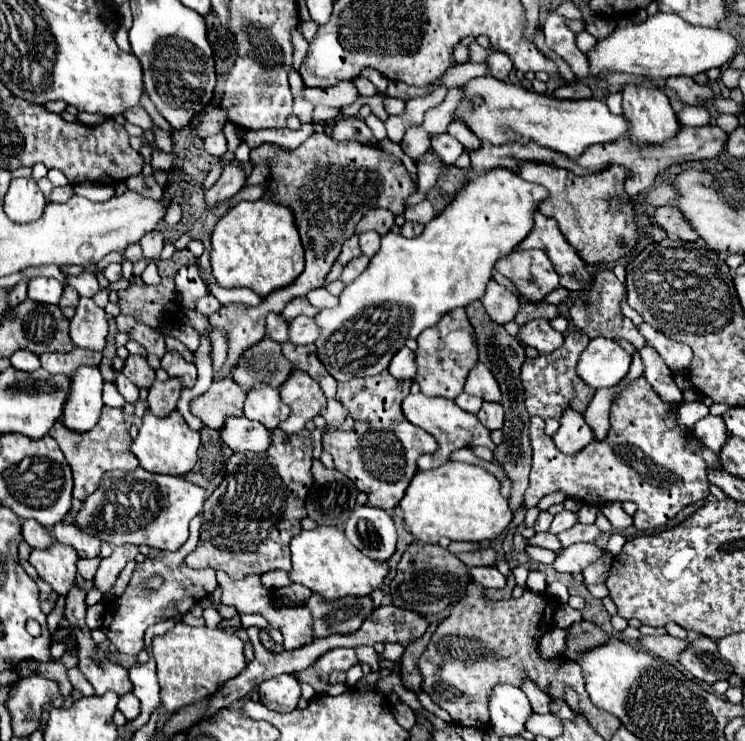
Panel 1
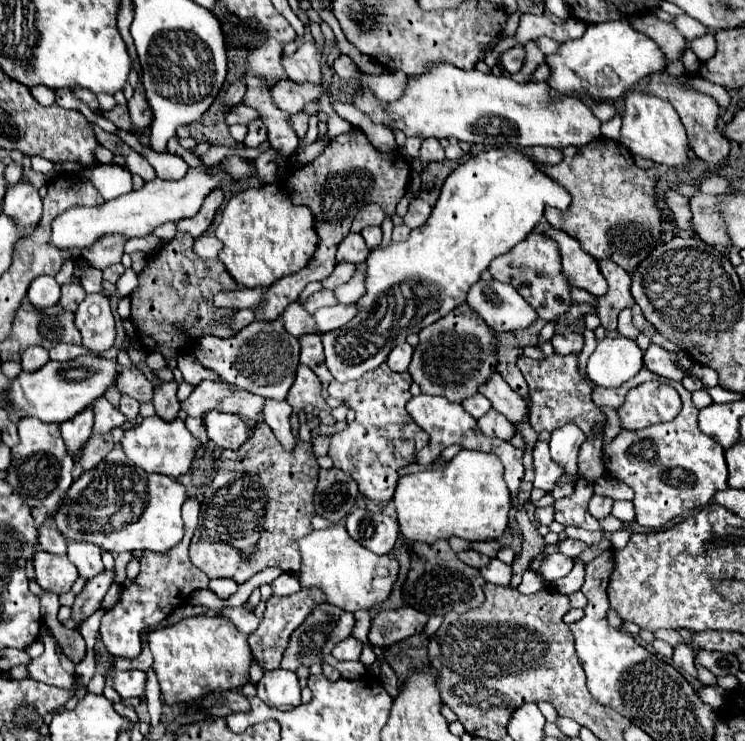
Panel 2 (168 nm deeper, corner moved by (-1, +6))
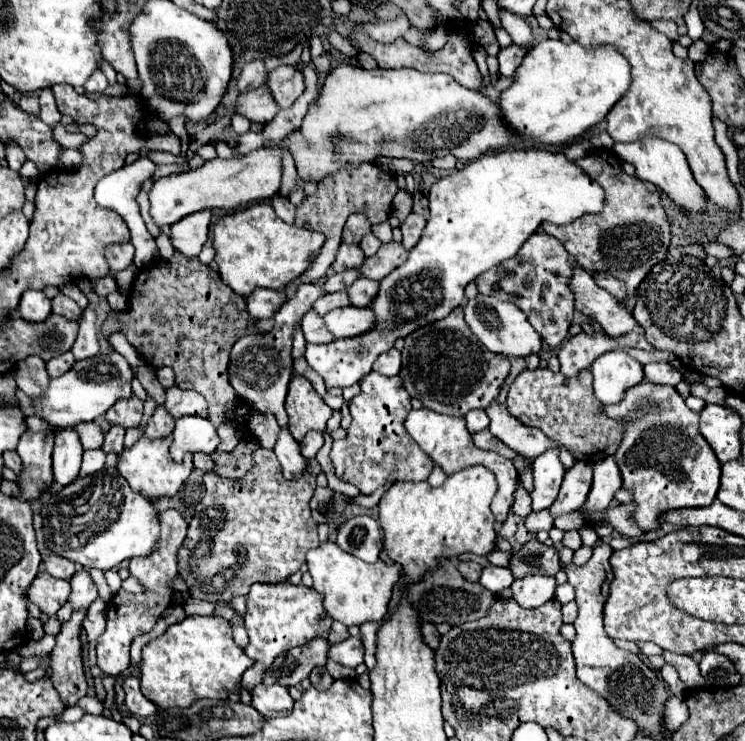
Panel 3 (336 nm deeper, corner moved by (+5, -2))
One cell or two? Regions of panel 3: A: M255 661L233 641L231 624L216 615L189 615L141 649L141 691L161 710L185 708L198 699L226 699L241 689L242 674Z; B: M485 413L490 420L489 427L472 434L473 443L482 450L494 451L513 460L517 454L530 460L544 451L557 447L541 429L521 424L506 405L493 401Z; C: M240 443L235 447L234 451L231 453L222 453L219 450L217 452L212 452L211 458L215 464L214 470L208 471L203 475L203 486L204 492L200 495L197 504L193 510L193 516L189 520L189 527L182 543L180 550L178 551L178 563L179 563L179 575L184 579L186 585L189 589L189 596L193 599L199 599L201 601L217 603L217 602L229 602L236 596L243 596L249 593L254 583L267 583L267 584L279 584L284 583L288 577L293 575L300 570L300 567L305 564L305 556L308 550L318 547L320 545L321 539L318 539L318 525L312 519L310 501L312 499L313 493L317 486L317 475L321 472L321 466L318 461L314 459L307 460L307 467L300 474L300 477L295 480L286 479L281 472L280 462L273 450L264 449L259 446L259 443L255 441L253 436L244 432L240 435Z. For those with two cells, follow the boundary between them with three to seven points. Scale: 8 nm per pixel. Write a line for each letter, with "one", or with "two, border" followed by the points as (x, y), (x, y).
A: one
B: two, border (487, 429), (501, 440), (516, 454)
C: two, border (258, 445), (251, 454), (251, 466), (241, 477), (221, 476), (212, 470)

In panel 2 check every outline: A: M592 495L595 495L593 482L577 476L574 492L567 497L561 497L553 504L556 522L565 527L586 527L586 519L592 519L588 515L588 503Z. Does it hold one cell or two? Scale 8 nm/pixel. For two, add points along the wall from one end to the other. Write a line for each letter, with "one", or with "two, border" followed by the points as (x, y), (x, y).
A: one

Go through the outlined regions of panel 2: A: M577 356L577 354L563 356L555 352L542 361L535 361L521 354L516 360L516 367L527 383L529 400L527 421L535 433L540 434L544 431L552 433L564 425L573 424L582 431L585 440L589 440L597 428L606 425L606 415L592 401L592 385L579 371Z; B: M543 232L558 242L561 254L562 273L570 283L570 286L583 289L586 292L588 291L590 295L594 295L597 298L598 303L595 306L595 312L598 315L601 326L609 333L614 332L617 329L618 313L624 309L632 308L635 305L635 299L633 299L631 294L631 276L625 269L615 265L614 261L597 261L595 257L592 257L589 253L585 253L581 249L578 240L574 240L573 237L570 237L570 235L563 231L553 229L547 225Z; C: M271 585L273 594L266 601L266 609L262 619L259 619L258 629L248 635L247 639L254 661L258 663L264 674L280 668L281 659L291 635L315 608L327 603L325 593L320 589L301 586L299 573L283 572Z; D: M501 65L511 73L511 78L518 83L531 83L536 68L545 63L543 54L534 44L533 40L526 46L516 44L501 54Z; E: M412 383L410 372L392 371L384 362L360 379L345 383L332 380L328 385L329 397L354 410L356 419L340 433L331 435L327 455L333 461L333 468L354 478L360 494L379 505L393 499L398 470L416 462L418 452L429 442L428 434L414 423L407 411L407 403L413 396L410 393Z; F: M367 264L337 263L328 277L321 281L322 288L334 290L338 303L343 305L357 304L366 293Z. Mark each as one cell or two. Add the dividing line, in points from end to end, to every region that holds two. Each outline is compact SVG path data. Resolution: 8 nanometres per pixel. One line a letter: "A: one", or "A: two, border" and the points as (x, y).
A: one
B: two, border (599, 262), (597, 264), (599, 272), (606, 281), (607, 288), (605, 293), (597, 298)
C: two, border (301, 586), (290, 594), (281, 596), (273, 594)
D: two, border (525, 46), (522, 66), (512, 74)
E: one
F: two, border (356, 265), (352, 276), (332, 289)

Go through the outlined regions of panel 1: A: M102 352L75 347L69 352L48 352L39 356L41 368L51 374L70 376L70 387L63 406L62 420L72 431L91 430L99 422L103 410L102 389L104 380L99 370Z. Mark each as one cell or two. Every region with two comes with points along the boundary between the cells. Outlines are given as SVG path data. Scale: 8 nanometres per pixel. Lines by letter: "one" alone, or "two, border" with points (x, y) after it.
A: two, border (97, 366), (80, 365), (69, 375)

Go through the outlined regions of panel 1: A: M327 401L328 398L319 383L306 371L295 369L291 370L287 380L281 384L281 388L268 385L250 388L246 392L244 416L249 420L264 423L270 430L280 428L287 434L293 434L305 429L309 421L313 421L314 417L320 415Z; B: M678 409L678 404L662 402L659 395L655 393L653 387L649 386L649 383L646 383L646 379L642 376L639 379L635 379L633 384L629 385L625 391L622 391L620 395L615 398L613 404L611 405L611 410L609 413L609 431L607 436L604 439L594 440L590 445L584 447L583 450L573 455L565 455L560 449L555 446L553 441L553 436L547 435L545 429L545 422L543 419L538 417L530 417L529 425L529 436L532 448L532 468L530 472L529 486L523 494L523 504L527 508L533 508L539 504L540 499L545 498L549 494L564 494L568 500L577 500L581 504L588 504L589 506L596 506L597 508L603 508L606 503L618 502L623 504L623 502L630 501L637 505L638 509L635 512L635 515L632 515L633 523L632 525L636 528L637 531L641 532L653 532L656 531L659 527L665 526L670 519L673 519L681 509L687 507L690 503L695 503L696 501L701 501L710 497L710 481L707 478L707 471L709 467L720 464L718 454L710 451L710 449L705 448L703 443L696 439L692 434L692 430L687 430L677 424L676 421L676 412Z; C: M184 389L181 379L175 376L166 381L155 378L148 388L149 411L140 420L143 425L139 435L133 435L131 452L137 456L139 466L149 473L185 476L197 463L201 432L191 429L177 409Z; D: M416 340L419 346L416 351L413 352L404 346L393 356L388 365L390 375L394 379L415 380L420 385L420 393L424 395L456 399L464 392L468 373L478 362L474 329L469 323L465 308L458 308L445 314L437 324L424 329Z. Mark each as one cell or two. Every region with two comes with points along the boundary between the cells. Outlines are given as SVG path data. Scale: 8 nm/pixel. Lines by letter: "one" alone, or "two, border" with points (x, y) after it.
A: two, border (279, 388), (280, 398), (288, 407), (289, 413), (278, 427)
B: one
C: two, border (176, 408), (161, 417), (149, 412)
D: two, border (414, 351), (415, 365), (415, 379)

